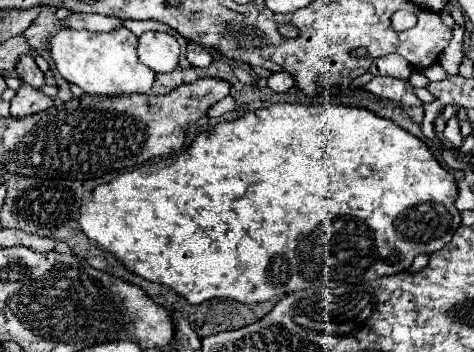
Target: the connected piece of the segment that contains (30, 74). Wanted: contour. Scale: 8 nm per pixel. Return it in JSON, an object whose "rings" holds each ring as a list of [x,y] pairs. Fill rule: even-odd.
{"rings":[[[22,56],[18,66],[16,66],[16,72],[18,72],[18,78],[34,88],[42,88],[46,84],[46,76],[44,72],[36,66],[34,58],[32,56]]]}

